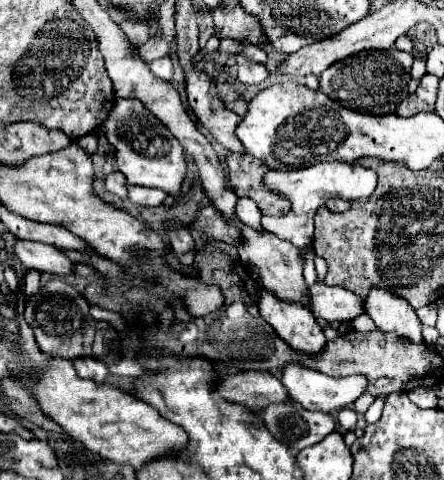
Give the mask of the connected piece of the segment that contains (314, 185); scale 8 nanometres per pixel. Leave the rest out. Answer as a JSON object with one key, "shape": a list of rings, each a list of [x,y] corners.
{"shape":[[[330,161],[330,163],[316,163],[306,169],[296,169],[296,171],[268,171],[264,183],[272,187],[276,193],[284,195],[290,199],[292,209],[290,209],[290,227],[294,231],[304,231],[306,229],[306,239],[290,239],[294,247],[310,247],[312,245],[312,225],[314,225],[314,213],[320,205],[324,205],[328,199],[338,197],[346,201],[370,197],[376,189],[376,173],[368,167],[362,165],[352,165],[352,163],[340,163],[340,161]]]}

